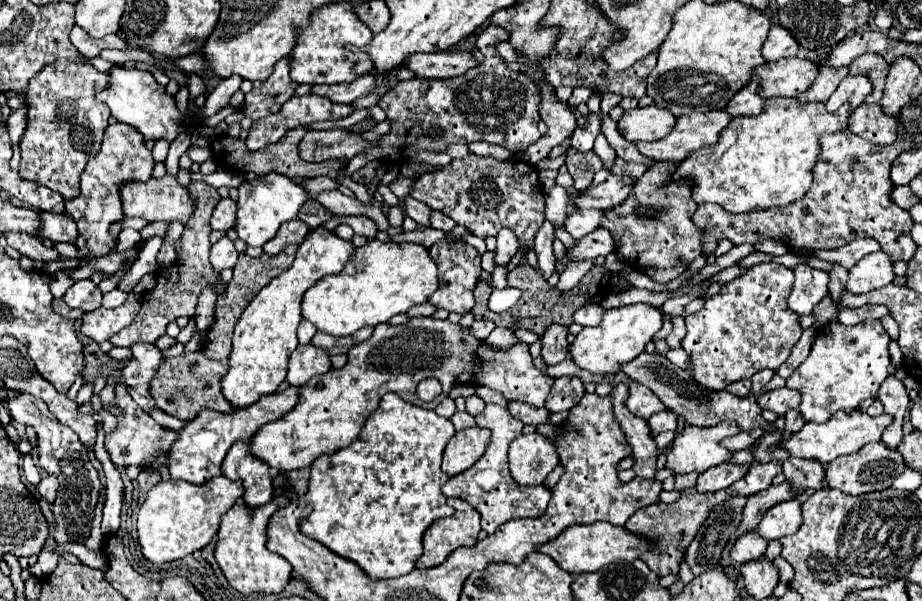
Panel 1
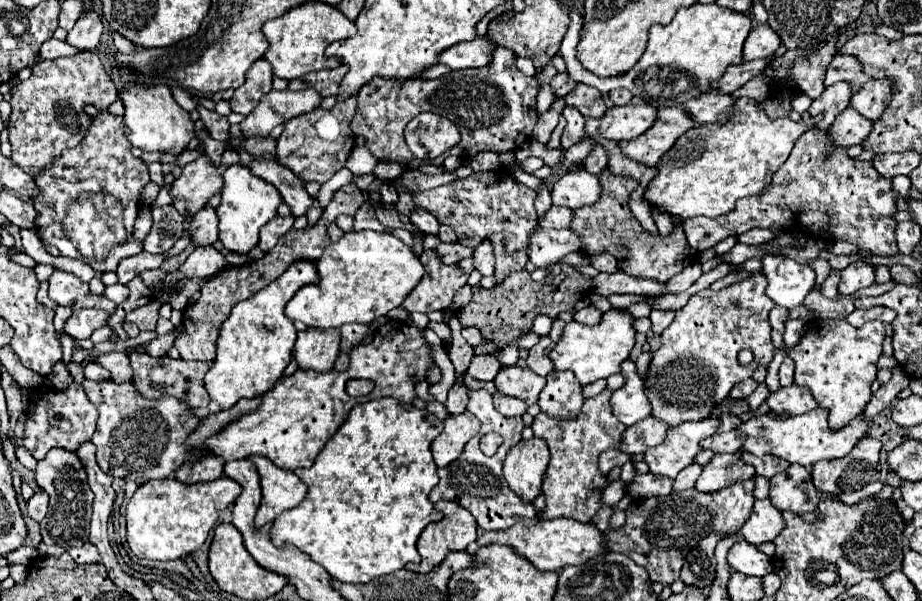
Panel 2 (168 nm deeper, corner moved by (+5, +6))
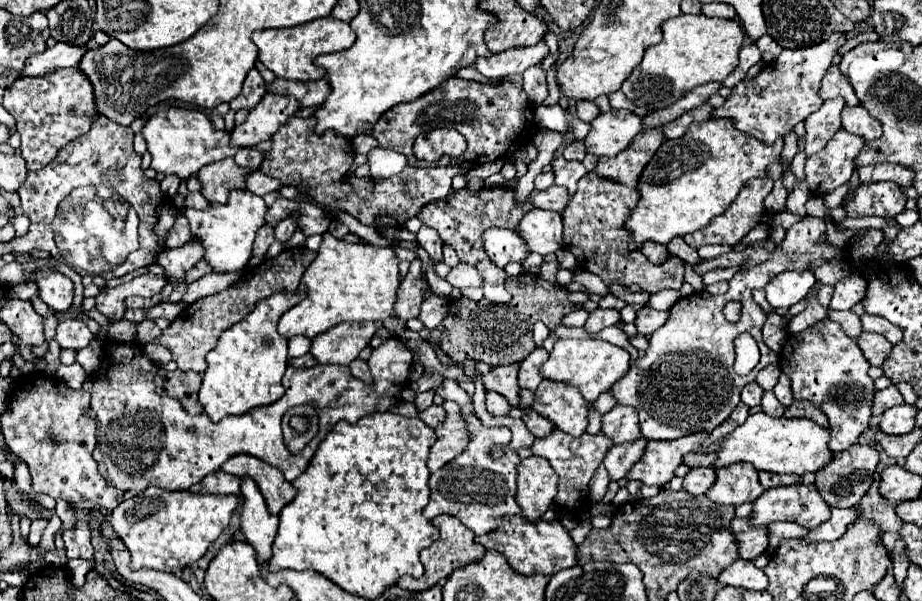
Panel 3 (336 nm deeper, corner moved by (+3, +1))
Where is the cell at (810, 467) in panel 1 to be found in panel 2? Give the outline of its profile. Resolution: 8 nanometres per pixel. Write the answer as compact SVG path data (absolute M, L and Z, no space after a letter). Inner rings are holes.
M791 464L785 472L773 476L771 480L771 504L777 510L791 510L795 514L813 512L821 500L821 492L815 490L811 482L811 472L805 466Z

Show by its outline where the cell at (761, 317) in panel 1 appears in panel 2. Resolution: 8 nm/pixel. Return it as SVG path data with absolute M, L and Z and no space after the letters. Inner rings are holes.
M757 272L753 278L719 292L703 290L675 312L675 320L663 330L661 348L653 352L647 378L643 380L653 408L651 416L667 422L667 426L679 426L687 420L699 422L729 396L737 382L751 378L757 366L767 366L773 360L775 346L771 344L767 314L775 304L765 296L765 288L765 276ZM735 302L739 306L733 306ZM743 348L755 354L749 366L737 362L737 354Z

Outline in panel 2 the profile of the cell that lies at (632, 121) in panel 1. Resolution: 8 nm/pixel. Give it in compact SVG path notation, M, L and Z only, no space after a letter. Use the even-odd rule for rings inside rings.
M627 104L627 106L613 106L605 112L601 118L599 134L605 140L621 142L621 140L633 140L647 132L657 118L657 110L653 106L641 104Z

